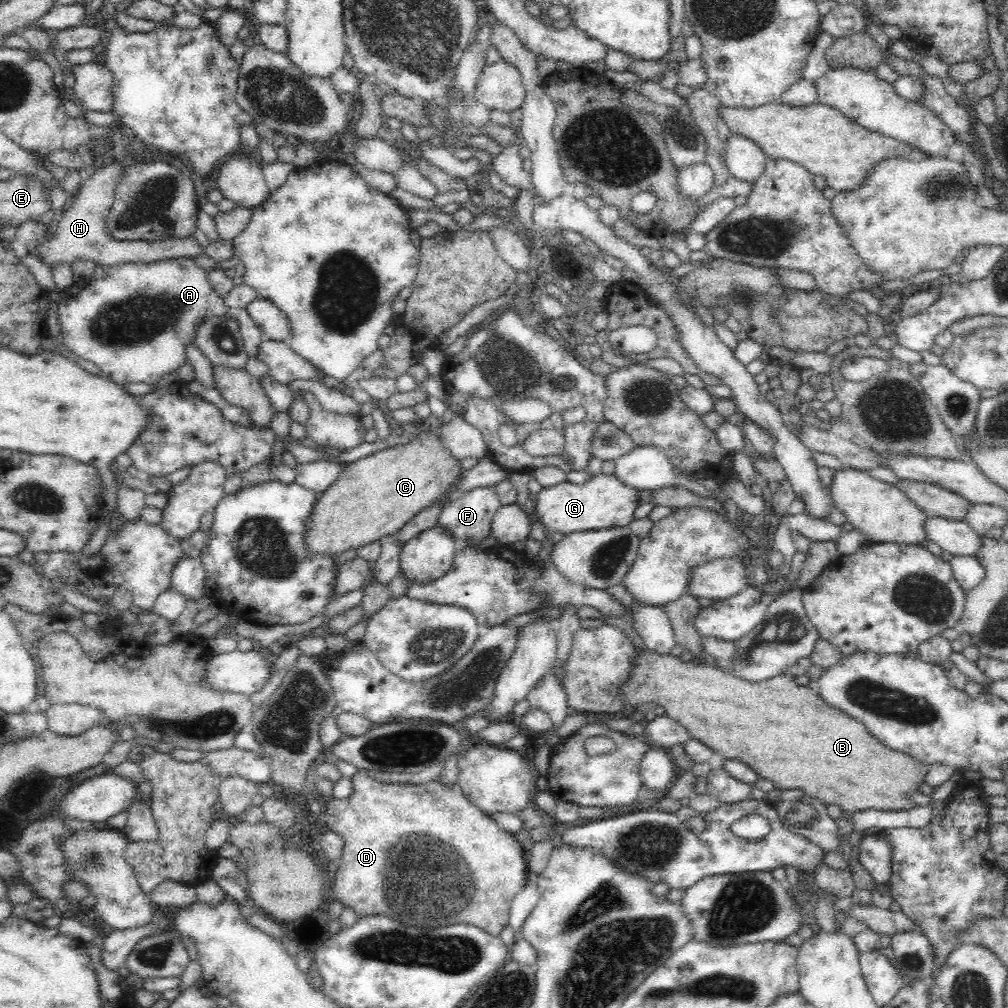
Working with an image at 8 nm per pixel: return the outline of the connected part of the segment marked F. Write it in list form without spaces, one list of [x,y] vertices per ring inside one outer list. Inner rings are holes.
[[[483,486],[455,496],[440,512],[438,523],[454,535],[454,542],[463,549],[469,538],[483,539],[490,534],[490,523],[501,506],[492,487]]]

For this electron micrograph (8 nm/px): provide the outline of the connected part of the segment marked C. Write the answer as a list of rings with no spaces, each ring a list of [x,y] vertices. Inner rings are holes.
[[[424,426],[416,429],[415,438],[408,444],[384,448],[380,452],[342,465],[339,477],[324,492],[318,494],[304,521],[303,543],[306,551],[334,559],[346,550],[356,550],[397,533],[422,508],[450,493],[456,475],[460,472],[457,462],[442,440]]]

